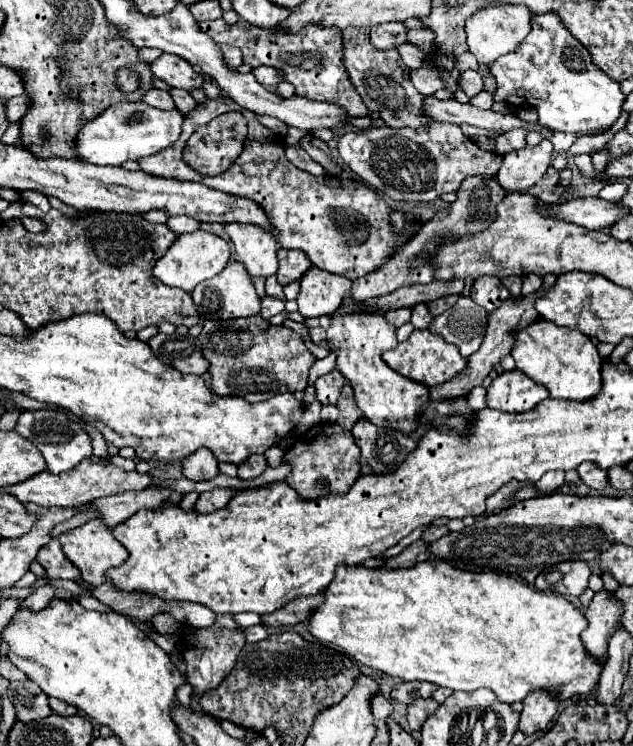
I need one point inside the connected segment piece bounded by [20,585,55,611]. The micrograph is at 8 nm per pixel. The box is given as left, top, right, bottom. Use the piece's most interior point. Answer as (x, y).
(40, 597)

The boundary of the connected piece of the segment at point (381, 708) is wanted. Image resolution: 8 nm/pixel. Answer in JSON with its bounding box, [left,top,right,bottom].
[371,694,393,720]

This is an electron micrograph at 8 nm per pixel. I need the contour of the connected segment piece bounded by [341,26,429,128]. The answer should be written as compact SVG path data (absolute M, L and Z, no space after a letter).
M345 28L341 30L343 36L343 60L349 74L351 84L363 98L365 106L373 112L381 114L381 120L391 128L419 128L429 124L429 118L421 114L421 102L423 94L415 90L415 86L409 80L409 68L403 64L397 50L373 50L373 44L369 42L369 30L357 30L357 28Z

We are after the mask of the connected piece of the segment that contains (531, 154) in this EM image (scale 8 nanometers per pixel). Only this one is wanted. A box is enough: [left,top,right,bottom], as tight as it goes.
[497,140,553,192]

